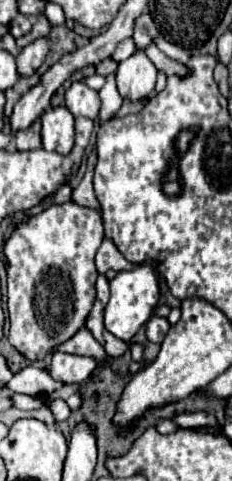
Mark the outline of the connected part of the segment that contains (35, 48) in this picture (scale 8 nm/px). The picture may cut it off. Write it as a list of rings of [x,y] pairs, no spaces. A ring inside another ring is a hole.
[[[47,36],[43,38],[37,38],[35,42],[27,44],[21,54],[17,56],[17,68],[19,68],[19,74],[21,76],[31,76],[43,62],[45,62],[45,56],[49,54],[51,50],[51,40]]]

